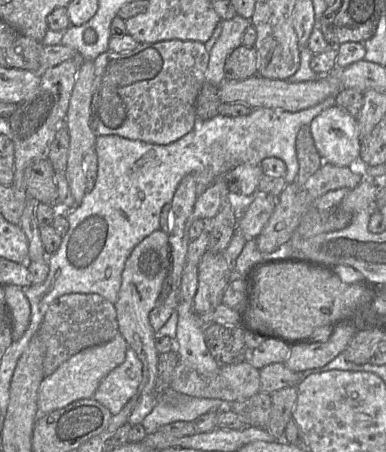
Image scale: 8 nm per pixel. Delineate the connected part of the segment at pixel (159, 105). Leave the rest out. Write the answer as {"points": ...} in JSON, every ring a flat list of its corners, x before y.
{"points":[[168,40,140,43,131,51,116,53,107,50,93,62,95,77,92,86,90,128,98,137,118,135,150,144,168,145,189,133,196,121,195,102,205,82,209,52,204,43,191,40]]}

